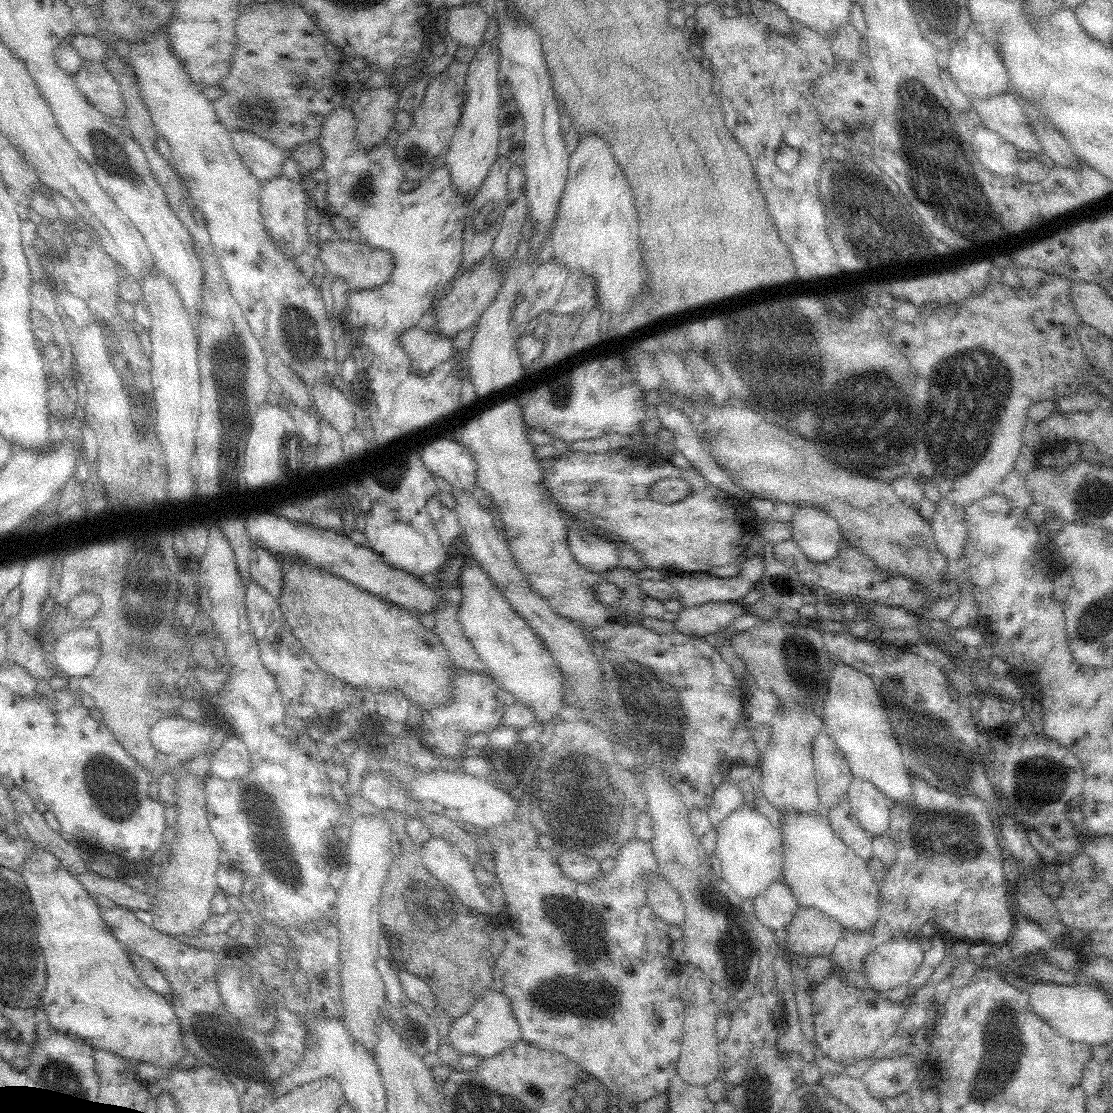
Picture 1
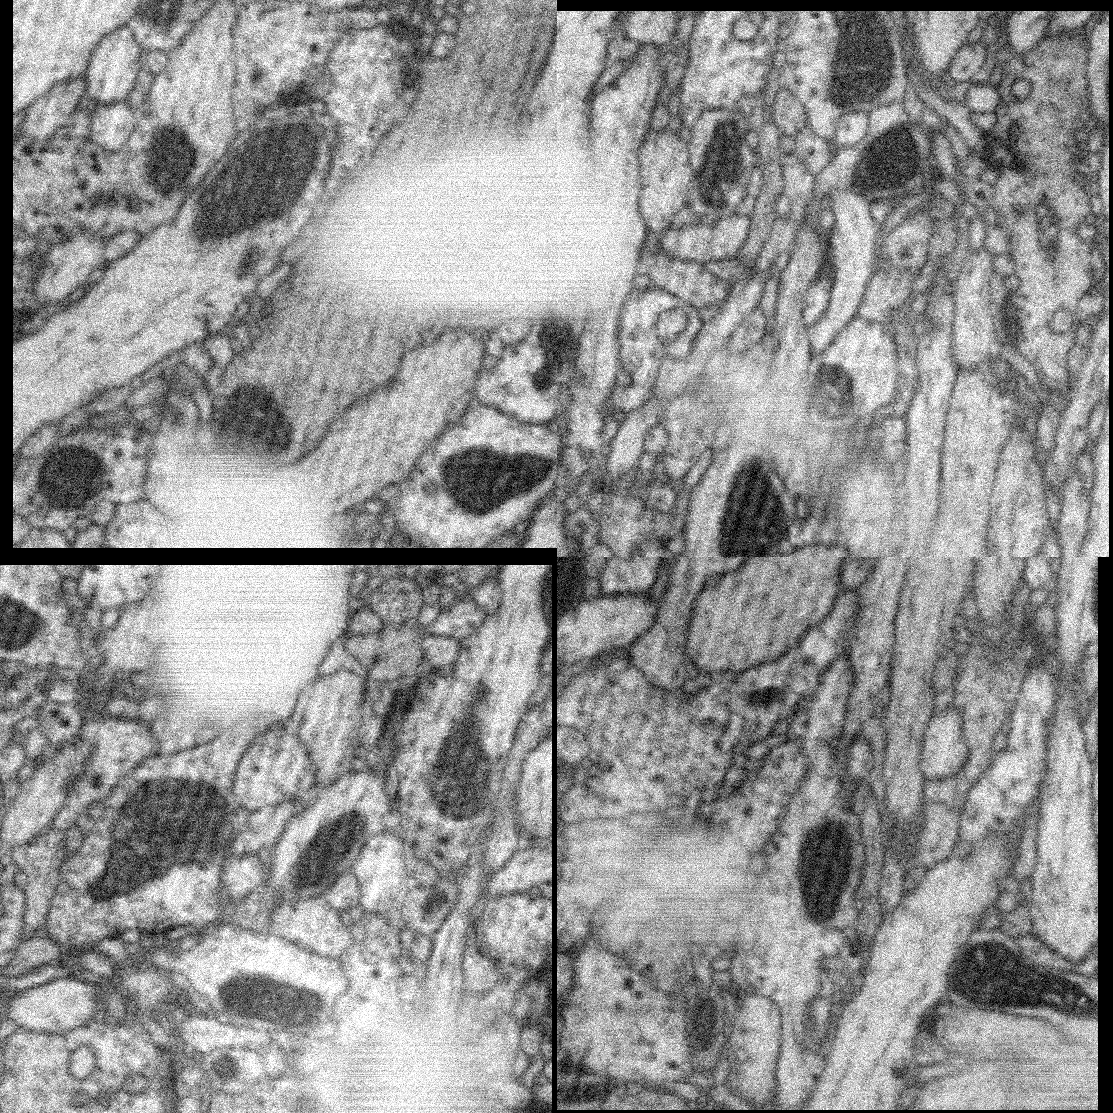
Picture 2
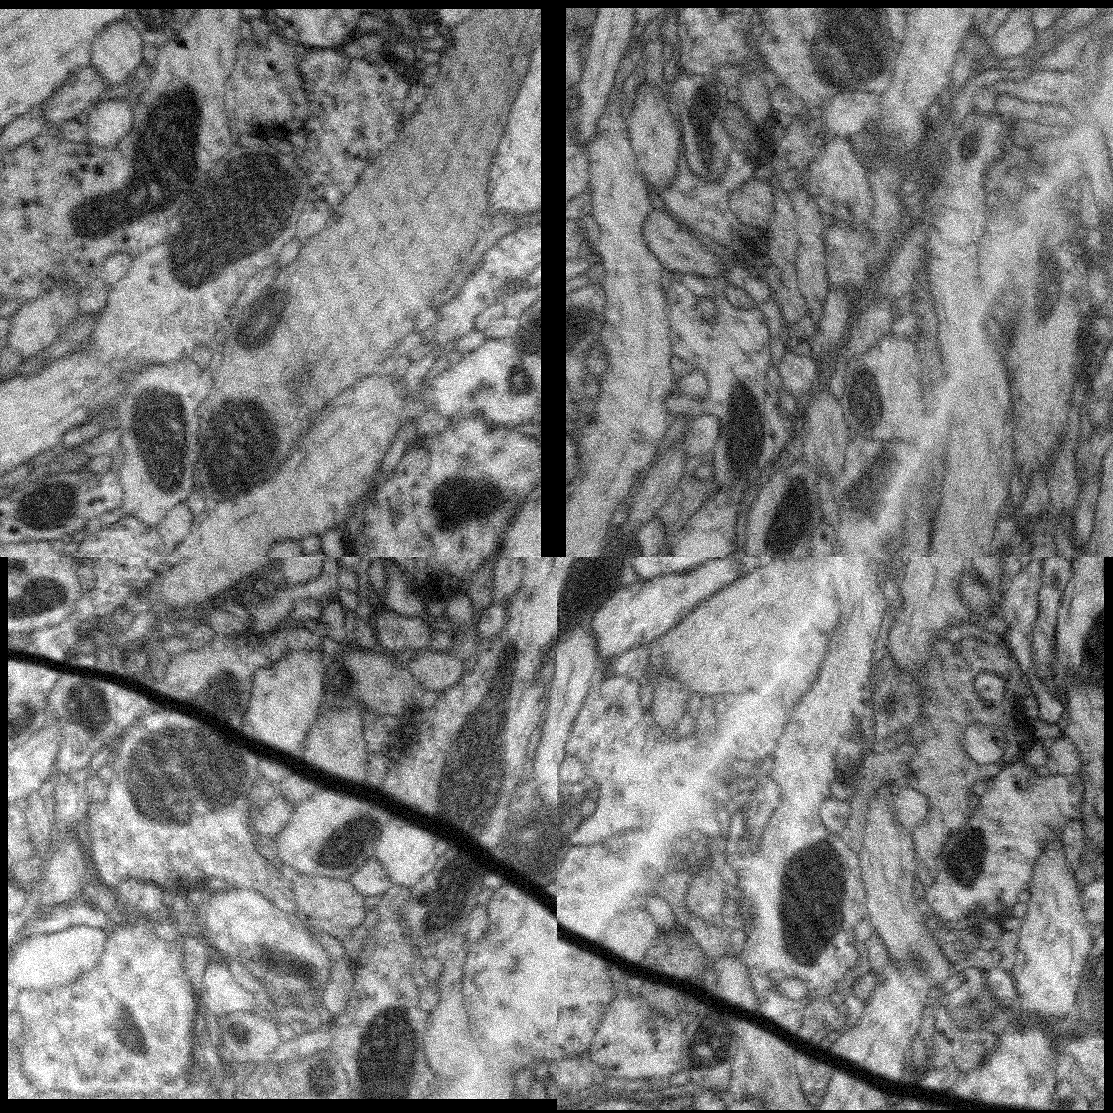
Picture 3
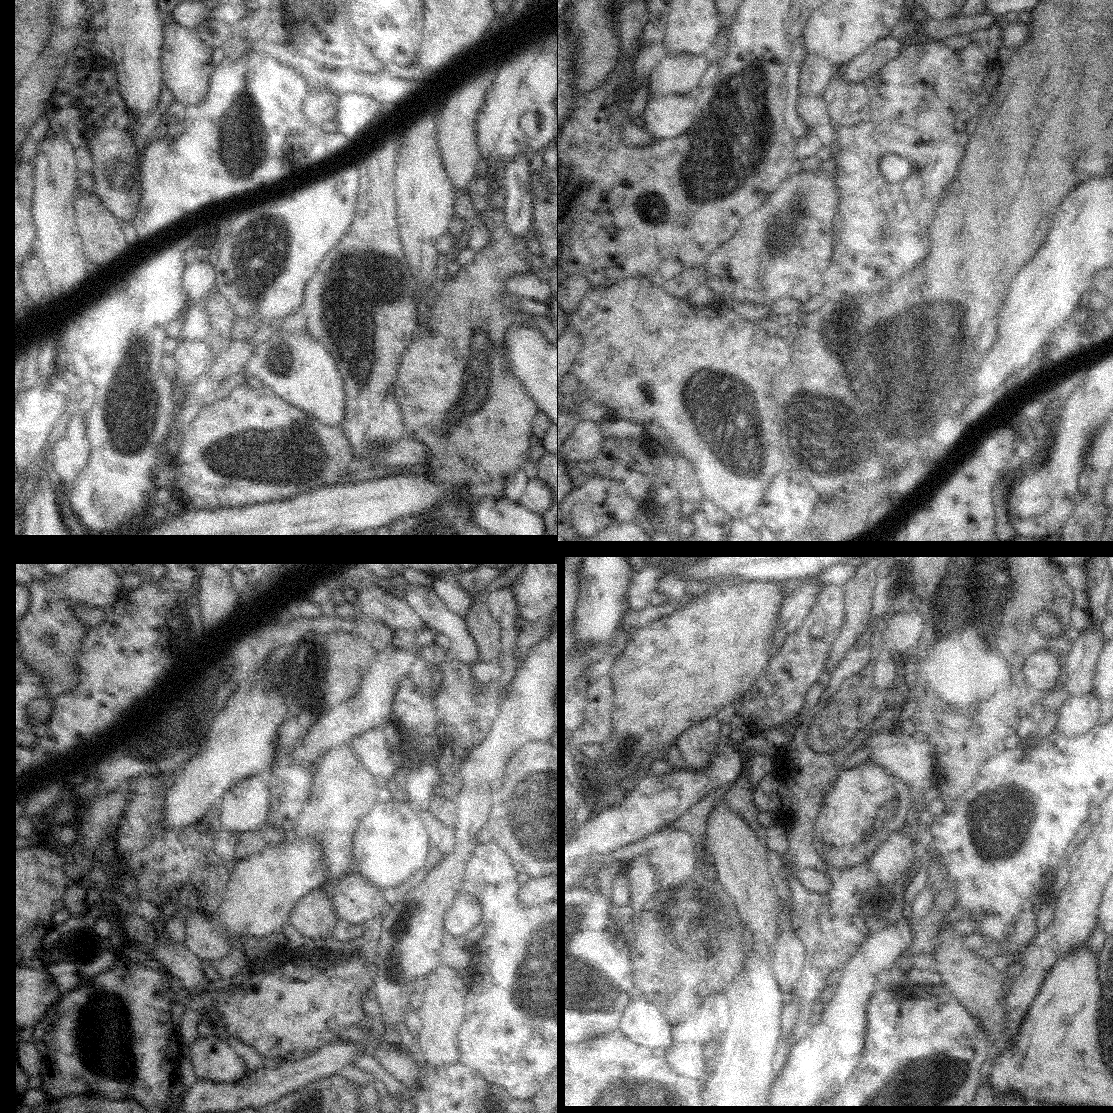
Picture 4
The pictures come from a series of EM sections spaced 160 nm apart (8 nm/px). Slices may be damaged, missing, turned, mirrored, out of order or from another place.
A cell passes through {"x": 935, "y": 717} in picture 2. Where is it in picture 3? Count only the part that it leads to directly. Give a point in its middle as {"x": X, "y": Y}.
{"x": 911, "y": 804}

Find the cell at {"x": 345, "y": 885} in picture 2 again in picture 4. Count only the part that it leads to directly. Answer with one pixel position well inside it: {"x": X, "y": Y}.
{"x": 355, "y": 900}

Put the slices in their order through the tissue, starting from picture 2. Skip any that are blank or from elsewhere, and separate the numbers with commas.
2, 3, 1, 4

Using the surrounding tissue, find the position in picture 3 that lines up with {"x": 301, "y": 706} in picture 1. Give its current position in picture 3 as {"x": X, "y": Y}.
{"x": 750, "y": 756}

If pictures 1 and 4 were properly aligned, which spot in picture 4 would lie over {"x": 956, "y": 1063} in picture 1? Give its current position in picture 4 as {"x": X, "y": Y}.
{"x": 155, "y": 1050}

